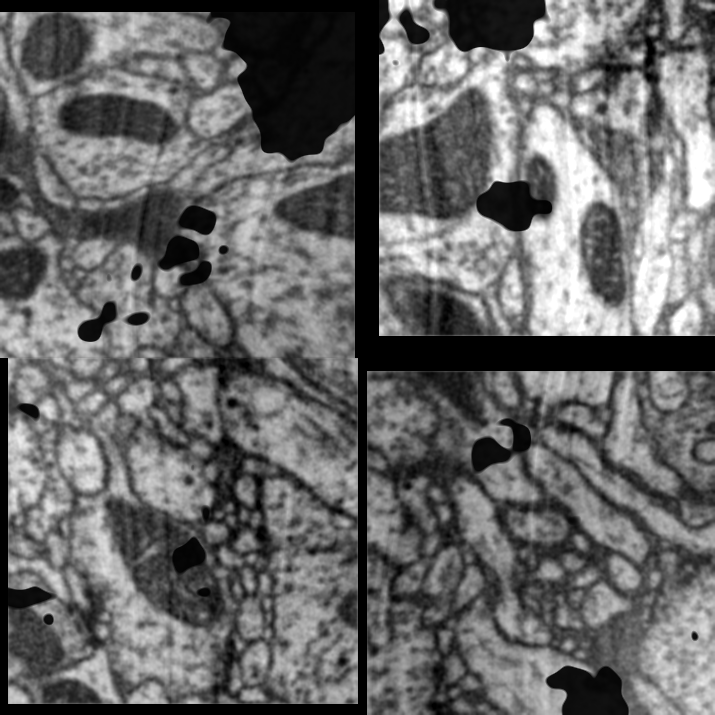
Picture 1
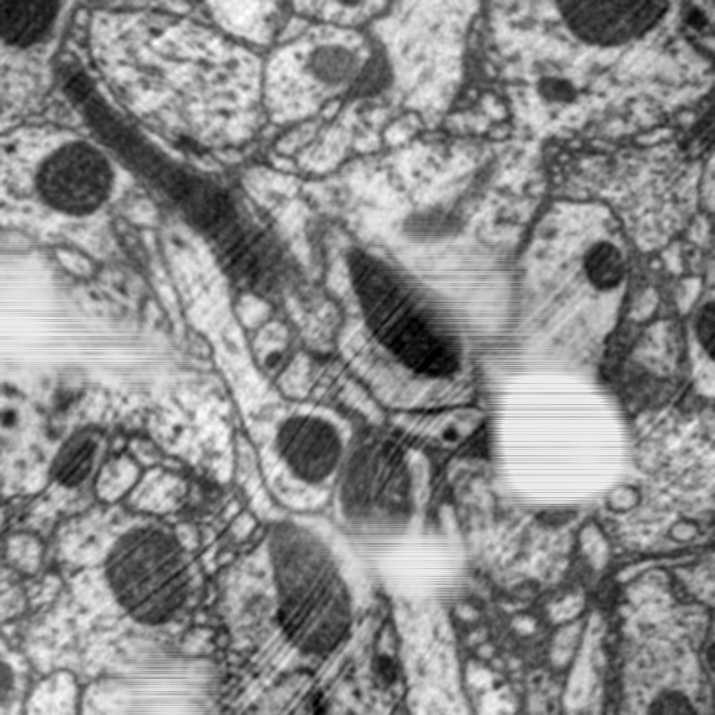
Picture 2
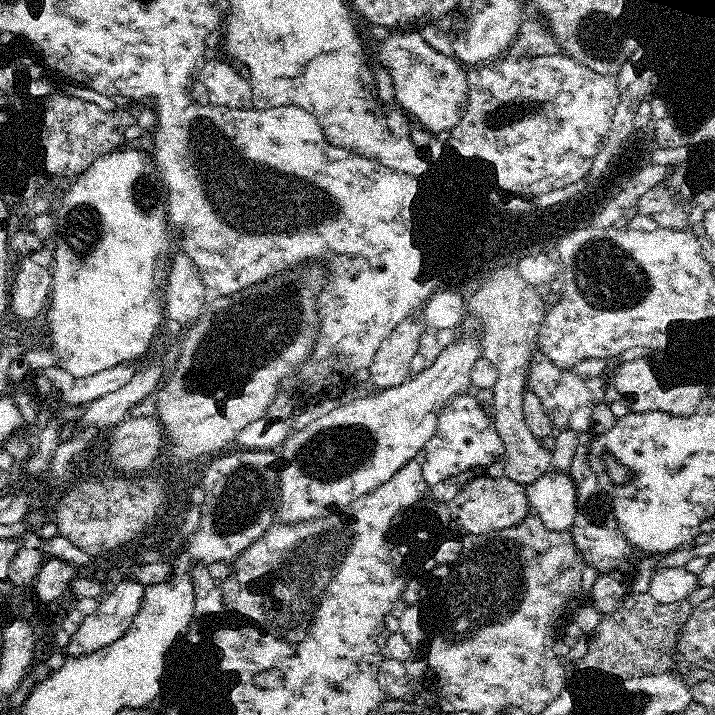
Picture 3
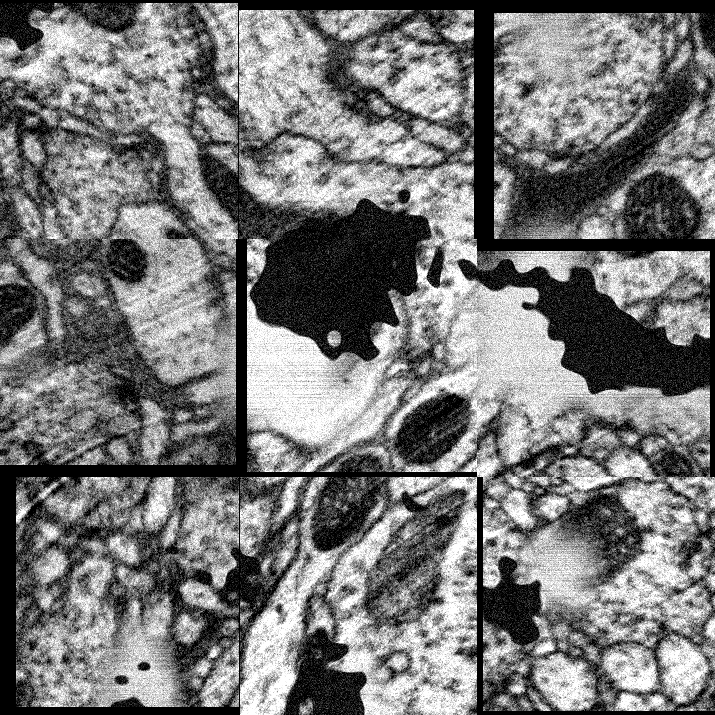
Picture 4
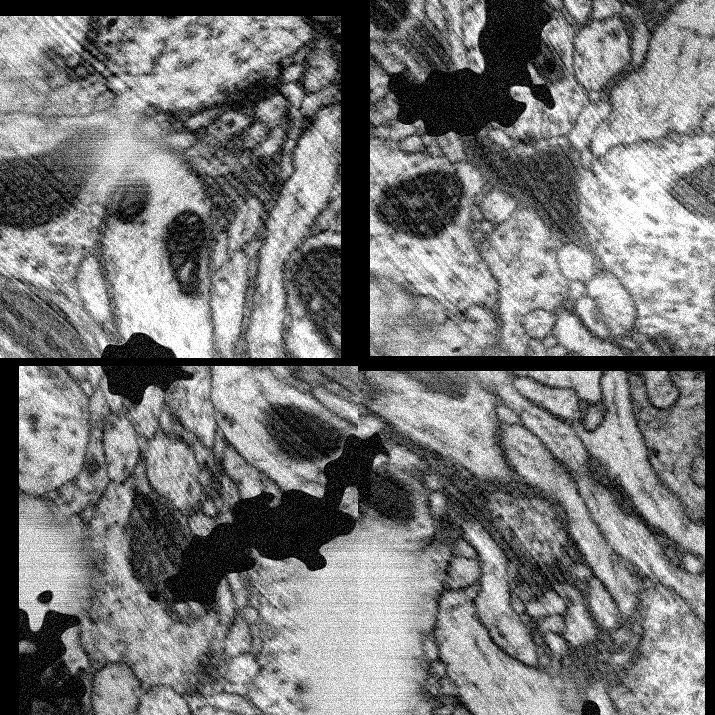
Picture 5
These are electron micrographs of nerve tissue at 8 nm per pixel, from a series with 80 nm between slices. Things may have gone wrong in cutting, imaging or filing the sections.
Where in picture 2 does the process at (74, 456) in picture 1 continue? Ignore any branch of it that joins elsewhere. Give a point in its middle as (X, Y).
(118, 476)

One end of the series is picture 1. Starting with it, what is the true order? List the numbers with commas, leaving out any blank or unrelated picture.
1, 5, 3, 4, 2

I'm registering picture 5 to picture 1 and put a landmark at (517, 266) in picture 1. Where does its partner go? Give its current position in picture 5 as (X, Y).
(96, 270)

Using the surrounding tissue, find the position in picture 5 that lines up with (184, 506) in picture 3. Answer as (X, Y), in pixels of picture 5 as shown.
(456, 500)

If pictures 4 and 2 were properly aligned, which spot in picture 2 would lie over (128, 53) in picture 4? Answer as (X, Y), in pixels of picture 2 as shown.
(575, 68)

